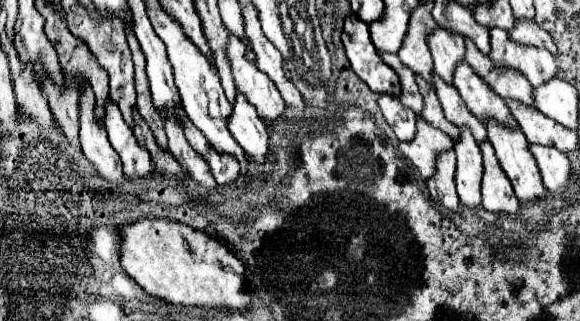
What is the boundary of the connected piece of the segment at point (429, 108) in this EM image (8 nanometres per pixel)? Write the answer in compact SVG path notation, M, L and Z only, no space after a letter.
M420 76L416 78L416 82L418 82L420 92L422 92L422 96L424 96L424 110L422 110L422 118L428 120L428 124L432 124L434 128L440 128L440 130L446 132L448 136L452 136L452 140L456 140L456 136L460 134L460 130L444 118L442 106L440 106L440 102L438 102L438 96L436 96L436 92L432 90L432 86L426 84Z

